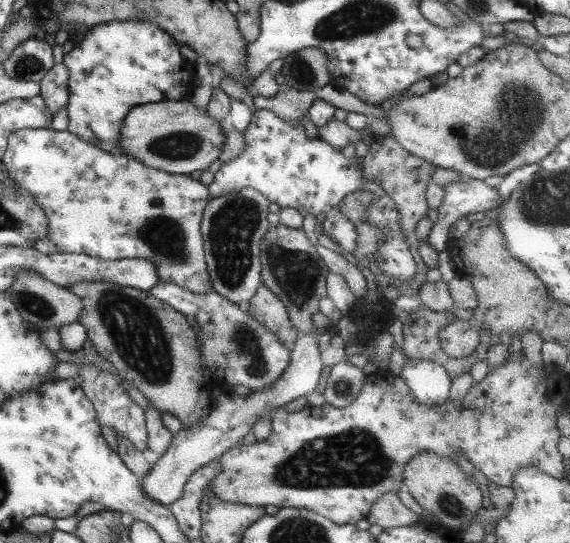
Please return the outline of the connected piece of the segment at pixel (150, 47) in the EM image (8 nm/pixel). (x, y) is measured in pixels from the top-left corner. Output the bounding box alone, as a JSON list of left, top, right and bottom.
[62,21,195,144]

